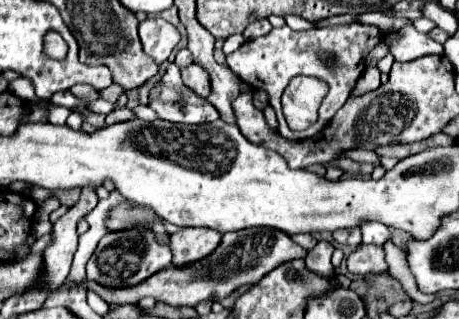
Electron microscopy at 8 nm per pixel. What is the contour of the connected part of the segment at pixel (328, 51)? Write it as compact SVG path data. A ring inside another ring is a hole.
M352 22L344 26L334 26L334 28L312 28L306 32L294 32L288 26L272 28L266 36L248 40L236 52L226 56L226 64L254 90L264 90L268 94L268 102L276 110L276 116L278 116L280 134L286 140L306 140L318 134L348 100L350 90L354 88L356 80L360 78L364 70L364 58L378 44L386 44L388 52L394 56L396 62L416 60L418 56L426 56L426 54L442 54L442 44L434 42L428 34L420 34L412 24L400 28L398 36L392 36L392 34L384 34L378 26L374 26L372 30L372 26ZM294 76L314 76L328 84L328 94L324 98L324 104L320 104L318 122L304 132L292 132L288 128L282 116L282 106L280 106L280 96L284 92L284 86L288 86L288 82Z

